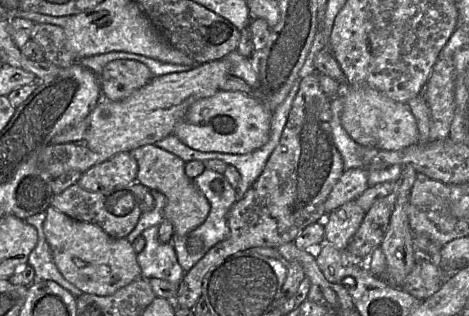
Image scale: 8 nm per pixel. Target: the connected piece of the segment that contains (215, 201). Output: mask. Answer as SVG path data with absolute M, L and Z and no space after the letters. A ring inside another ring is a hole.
M205 169L199 176L193 179L195 185L204 194L210 203L210 212L206 220L187 236L173 235L171 243L177 255L178 262L183 271L187 273L205 254L216 244L224 241L230 236L230 229L227 224L227 213L230 207L238 200L236 190L232 187L227 178L214 170ZM220 180L223 182L224 190L216 193L211 185L213 181Z

